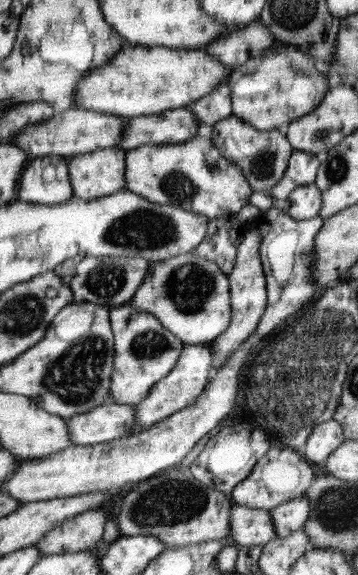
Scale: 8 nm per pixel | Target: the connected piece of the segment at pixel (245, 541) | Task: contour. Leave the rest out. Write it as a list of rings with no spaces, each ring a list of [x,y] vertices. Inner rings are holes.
[[[233,505],[230,541],[239,547],[264,546],[277,537],[274,521],[267,510]]]

